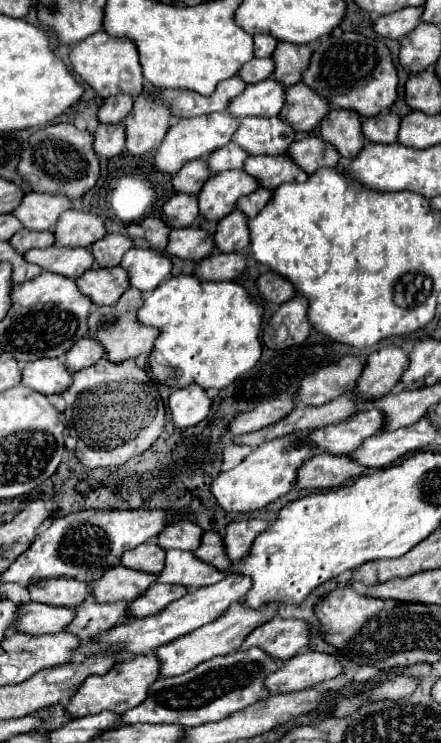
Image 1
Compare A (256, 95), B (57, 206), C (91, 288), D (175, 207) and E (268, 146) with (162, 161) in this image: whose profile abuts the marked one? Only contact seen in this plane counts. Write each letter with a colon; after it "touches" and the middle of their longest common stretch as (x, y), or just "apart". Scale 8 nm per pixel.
A: touches (231, 115)
B: apart
C: apart
D: apart
E: touches (235, 130)

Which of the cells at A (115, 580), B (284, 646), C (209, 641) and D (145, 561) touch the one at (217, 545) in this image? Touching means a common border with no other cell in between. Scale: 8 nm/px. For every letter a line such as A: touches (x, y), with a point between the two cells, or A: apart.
A: apart
B: apart
C: apart
D: apart

